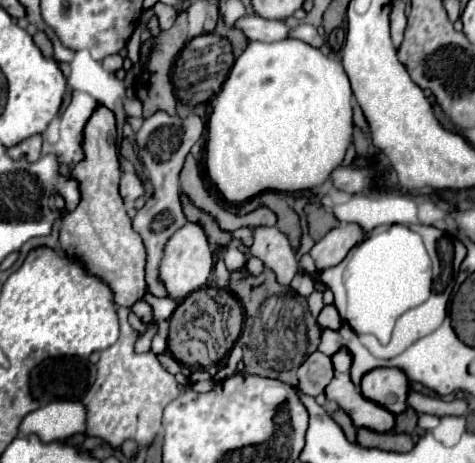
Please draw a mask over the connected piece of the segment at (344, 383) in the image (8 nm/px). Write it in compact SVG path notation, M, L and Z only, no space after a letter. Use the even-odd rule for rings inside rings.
M334 373L332 383L326 387L328 401L336 401L340 409L344 409L356 427L366 427L378 433L392 431L394 415L384 407L364 399L364 395L354 387L348 373Z

